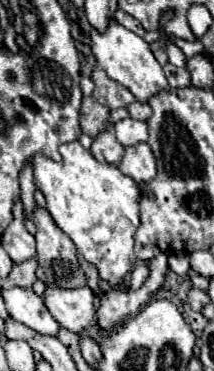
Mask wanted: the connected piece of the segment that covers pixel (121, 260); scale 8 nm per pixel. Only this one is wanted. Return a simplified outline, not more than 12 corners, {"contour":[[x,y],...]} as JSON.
{"contour":[[79,141],[37,153],[47,211],[101,279],[137,263],[139,187]]}

